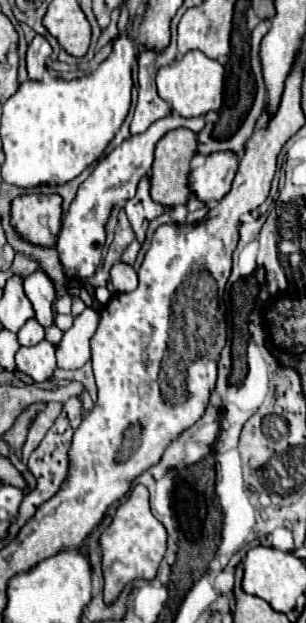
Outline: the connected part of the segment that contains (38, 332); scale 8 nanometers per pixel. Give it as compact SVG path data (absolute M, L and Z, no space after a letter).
M33 317L18 331L18 341L21 346L33 346L43 339L43 327Z

